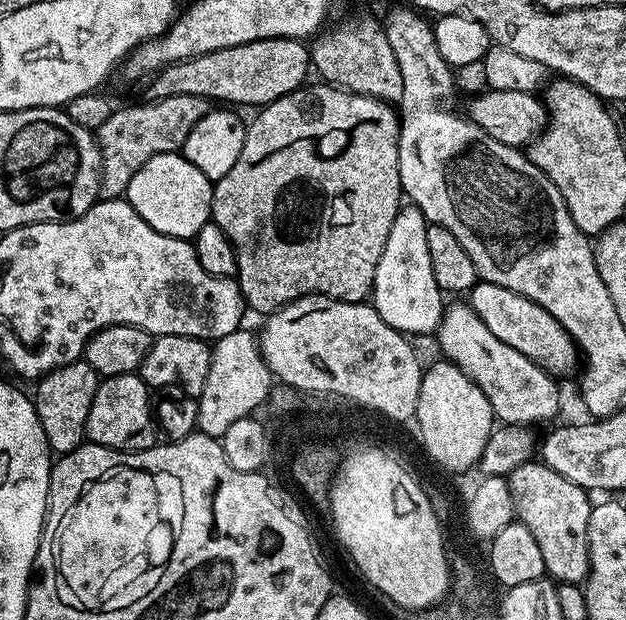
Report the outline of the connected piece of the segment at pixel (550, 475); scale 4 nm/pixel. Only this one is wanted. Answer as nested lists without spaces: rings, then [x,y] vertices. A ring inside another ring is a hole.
[[[529,459],[524,465],[519,465],[514,472],[508,474],[508,486],[510,487],[510,495],[514,499],[514,507],[516,508],[516,517],[530,531],[530,535],[534,535],[534,539],[538,542],[538,547],[542,550],[542,563],[549,578],[555,579],[557,582],[565,585],[580,585],[588,579],[588,520],[590,519],[590,511],[592,510],[594,501],[590,499],[589,490],[578,487],[574,483],[570,483],[570,479],[562,479],[562,475],[558,475],[558,471],[554,471],[550,467],[546,467],[543,461],[539,459]]]

